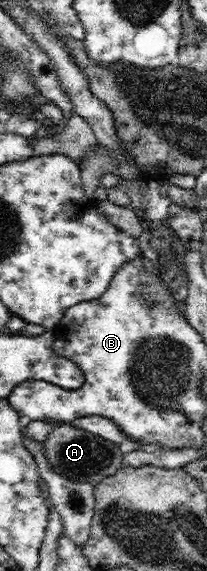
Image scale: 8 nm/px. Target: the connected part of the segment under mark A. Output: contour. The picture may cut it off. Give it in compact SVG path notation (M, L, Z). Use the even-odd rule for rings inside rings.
M71 423L56 424L49 431L47 439L43 441L43 449L47 462L58 475L77 483L93 483L94 485L104 478L115 475L122 468L121 463L126 450L120 444L103 439L85 429L77 428Z

